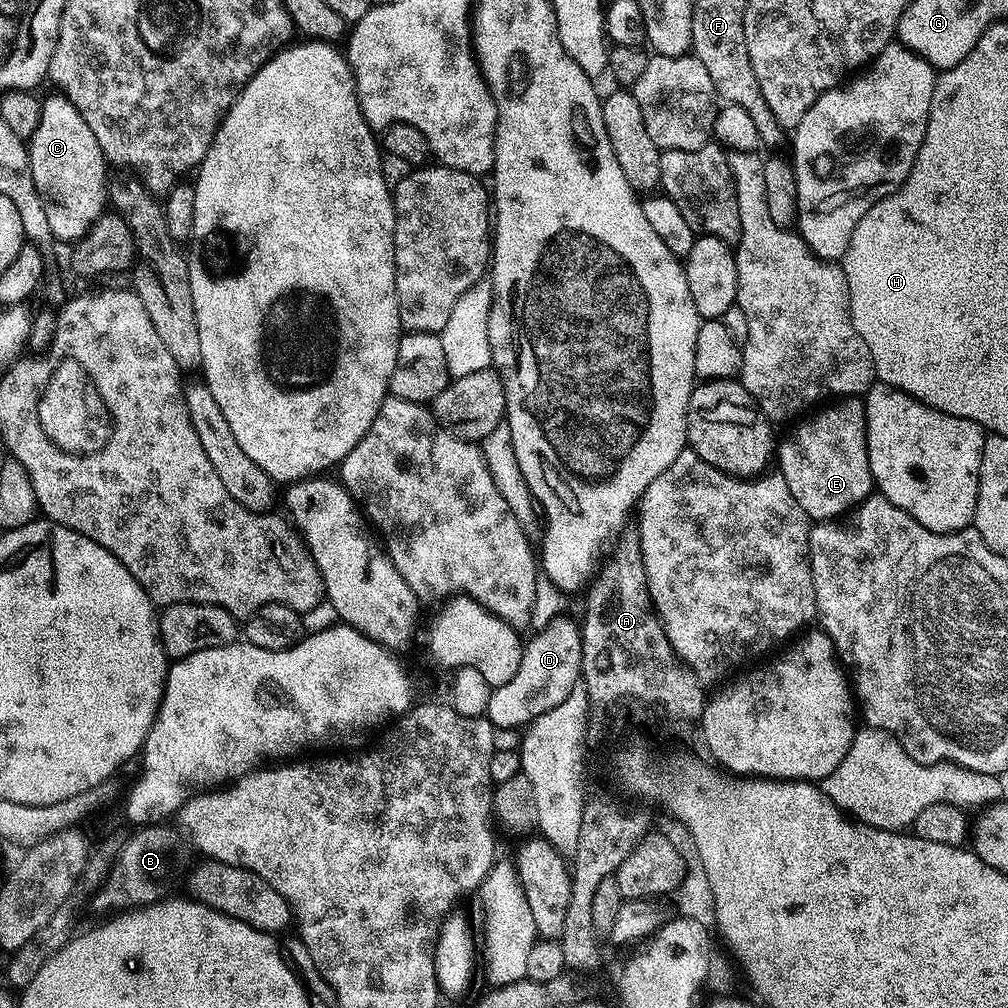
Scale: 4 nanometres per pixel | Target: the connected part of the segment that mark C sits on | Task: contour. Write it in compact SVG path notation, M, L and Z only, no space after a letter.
M57 94L43 97L38 126L26 143L30 174L34 174L34 186L38 186L38 194L46 206L50 230L58 240L81 240L96 219L105 215L108 204L109 165L102 146L98 146L98 138L94 138L94 130L86 126L86 118L78 114L67 97Z

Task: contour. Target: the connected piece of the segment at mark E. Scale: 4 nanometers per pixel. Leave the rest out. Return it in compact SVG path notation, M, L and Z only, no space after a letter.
M846 396L824 407L816 410L821 412L813 411L809 420L801 419L801 424L778 444L778 470L786 478L794 502L812 522L837 519L874 492L863 399Z

